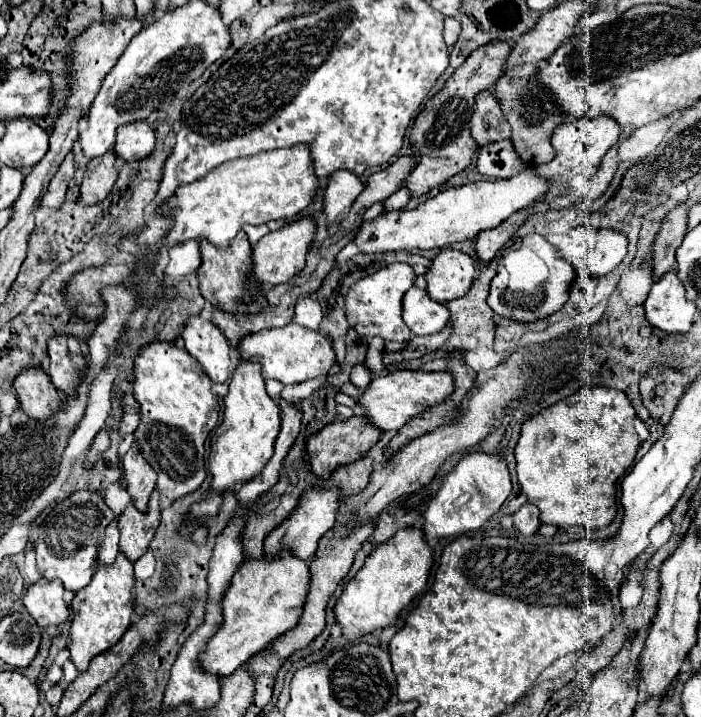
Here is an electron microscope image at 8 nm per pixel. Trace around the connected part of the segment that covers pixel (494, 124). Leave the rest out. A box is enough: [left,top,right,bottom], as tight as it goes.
[470,91,510,145]

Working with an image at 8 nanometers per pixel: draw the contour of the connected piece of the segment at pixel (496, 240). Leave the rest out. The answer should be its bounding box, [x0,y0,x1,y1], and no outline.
[474,211,528,265]

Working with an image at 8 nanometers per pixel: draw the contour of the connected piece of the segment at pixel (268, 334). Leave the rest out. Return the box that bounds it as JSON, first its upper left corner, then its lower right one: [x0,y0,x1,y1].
[238,323,336,385]

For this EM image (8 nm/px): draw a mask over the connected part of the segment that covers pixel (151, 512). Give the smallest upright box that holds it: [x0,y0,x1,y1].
[118,491,160,561]

